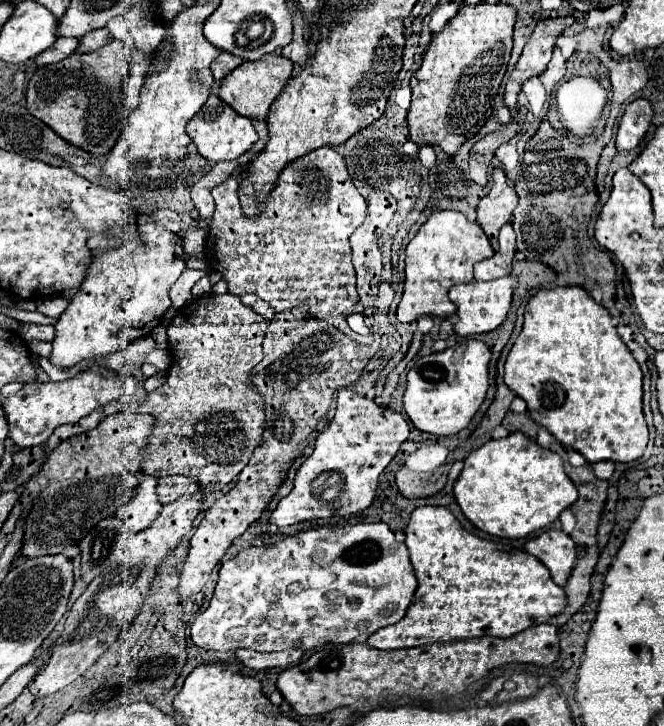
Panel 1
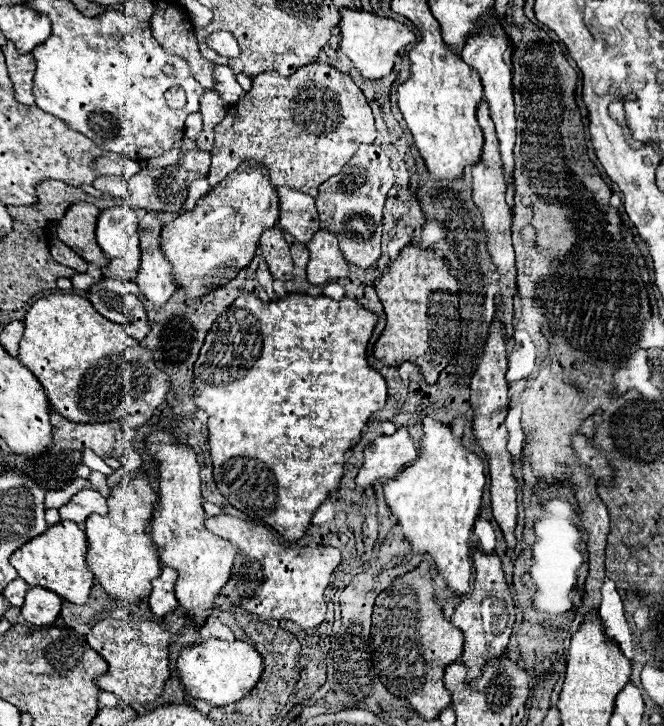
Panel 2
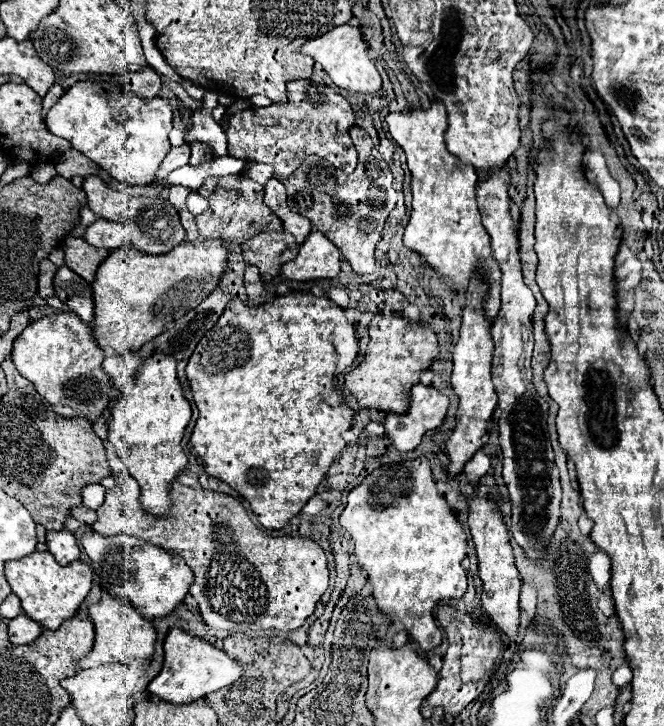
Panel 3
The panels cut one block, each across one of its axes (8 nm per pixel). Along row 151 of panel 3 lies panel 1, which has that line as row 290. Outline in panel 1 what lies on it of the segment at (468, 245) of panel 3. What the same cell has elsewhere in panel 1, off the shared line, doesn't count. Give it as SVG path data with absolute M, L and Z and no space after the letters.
M454 210L432 212L406 246L406 280L396 318L400 322L414 322L424 314L438 318L454 314L456 308L454 302L448 298L448 288L460 282L470 282L474 278L472 266L478 260L490 258L492 254L494 250L478 222L470 222L462 212Z

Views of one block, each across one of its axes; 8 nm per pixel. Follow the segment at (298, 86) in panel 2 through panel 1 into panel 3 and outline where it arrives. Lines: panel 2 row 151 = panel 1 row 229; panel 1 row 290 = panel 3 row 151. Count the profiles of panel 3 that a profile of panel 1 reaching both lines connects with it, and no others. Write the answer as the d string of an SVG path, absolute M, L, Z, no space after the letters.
M312 80L290 82L288 96L290 96L288 104L270 104L266 108L250 108L244 112L224 116L226 118L226 136L228 136L228 154L234 158L242 158L246 162L274 166L274 170L276 170L274 176L278 180L286 180L298 168L298 164L302 164L302 160L312 154L326 158L328 162L332 162L336 168L340 168L346 174L354 172L354 168L358 164L358 152L348 134L350 126L354 126L354 112L350 108L350 104L340 94L336 94L332 88L314 84Z

